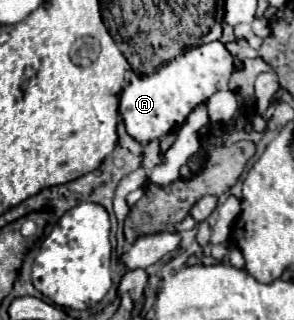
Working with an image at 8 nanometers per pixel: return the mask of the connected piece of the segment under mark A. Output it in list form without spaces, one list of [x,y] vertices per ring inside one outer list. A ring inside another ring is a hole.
[[[213,41],[193,47],[165,63],[155,73],[131,81],[119,95],[119,117],[127,135],[143,145],[177,131],[191,109],[195,109],[199,103],[205,103],[215,91],[227,89],[233,71],[235,65],[231,53],[221,41]]]

